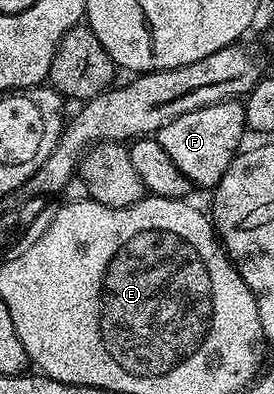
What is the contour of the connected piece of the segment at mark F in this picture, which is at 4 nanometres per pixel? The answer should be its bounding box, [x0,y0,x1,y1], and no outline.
[157,100,247,188]

